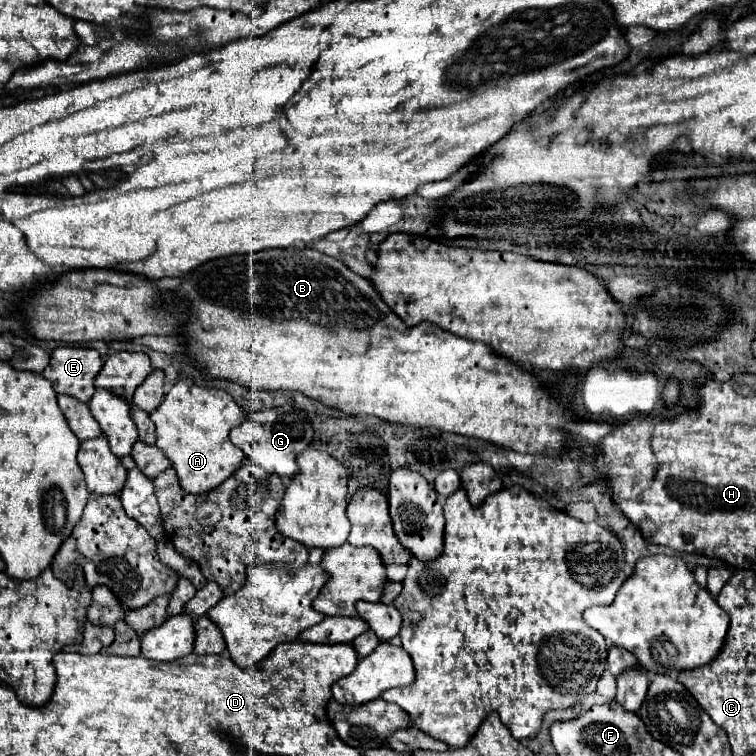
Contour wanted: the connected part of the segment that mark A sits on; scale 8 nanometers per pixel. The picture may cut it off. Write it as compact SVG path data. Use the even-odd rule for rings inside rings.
M189 377L181 379L167 391L157 411L151 413L151 421L155 423L155 447L171 461L185 493L199 495L215 489L237 471L245 457L245 453L229 441L229 431L241 425L245 415L227 391L197 387Z

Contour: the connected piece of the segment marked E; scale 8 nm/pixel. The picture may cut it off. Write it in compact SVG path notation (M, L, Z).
M57 347L51 353L51 361L43 371L53 383L55 393L71 395L83 403L95 393L95 377L103 367L103 359L95 349L85 347Z

